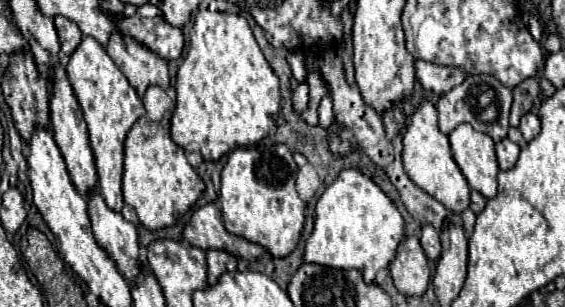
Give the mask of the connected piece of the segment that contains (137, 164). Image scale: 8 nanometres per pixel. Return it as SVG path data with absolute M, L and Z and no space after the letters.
M150 86L142 96L146 114L138 118L126 134L124 144L124 204L132 206L148 230L172 226L178 216L202 196L204 182L186 160L186 152L170 138L170 118L174 102L160 86Z

